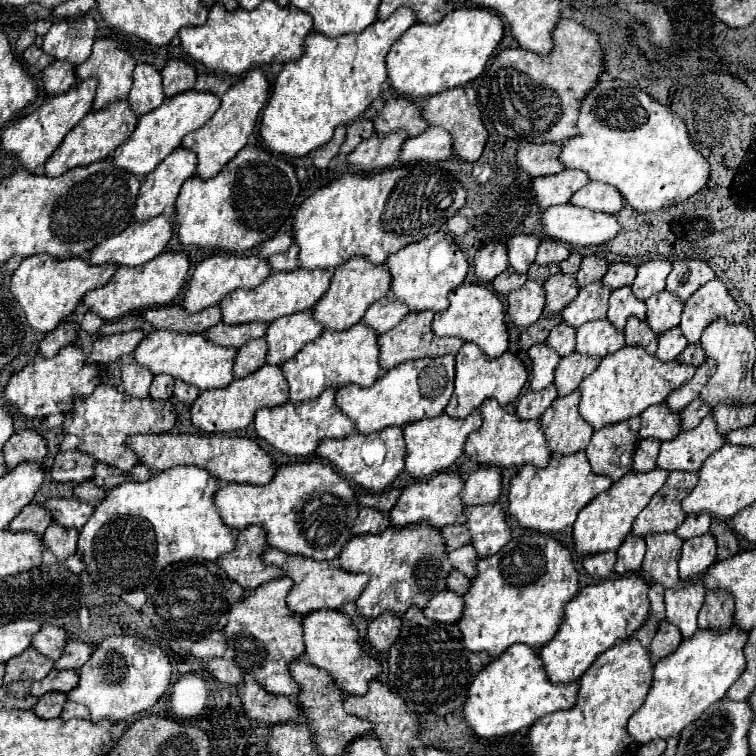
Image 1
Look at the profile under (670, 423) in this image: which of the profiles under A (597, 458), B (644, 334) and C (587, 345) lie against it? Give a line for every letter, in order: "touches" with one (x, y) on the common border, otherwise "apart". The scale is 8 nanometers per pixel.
A: touches (640, 427)
B: apart
C: apart

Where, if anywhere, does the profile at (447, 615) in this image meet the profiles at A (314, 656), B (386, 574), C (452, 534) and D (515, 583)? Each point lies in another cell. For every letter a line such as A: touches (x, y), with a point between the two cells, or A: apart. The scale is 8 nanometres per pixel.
A: apart
B: touches (434, 597)
C: apart
D: touches (464, 610)

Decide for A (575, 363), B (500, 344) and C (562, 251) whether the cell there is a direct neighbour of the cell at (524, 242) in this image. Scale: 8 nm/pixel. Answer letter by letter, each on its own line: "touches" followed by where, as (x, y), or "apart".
A: apart
B: apart
C: touches (536, 251)

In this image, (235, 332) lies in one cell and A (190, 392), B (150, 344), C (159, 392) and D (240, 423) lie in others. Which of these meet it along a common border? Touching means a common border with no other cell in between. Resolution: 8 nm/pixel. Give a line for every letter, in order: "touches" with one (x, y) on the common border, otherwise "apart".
A: apart
B: touches (218, 343)
C: apart
D: apart

